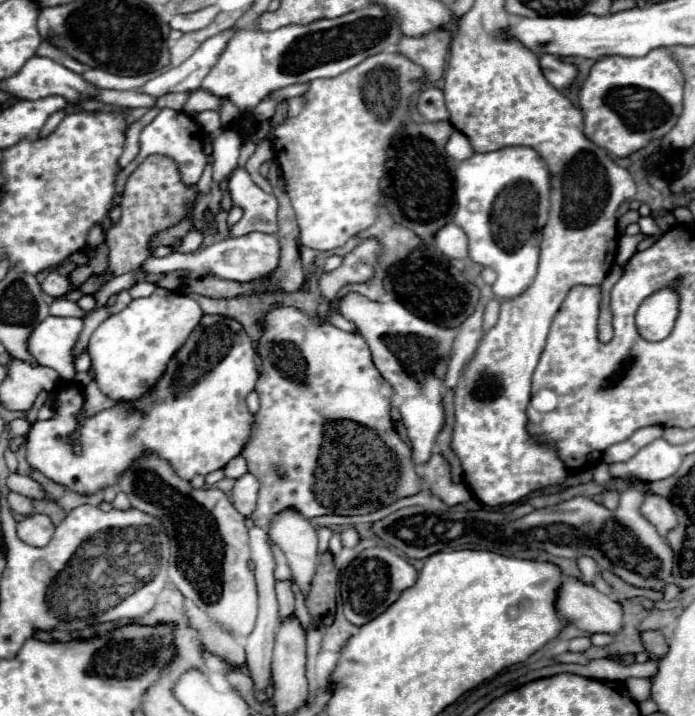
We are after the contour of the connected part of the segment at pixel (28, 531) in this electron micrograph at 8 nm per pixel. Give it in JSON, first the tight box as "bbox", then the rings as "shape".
{"bbox":[17,515,55,547],"shape":[[[29,515],[21,523],[17,523],[17,535],[23,543],[33,547],[45,547],[53,537],[55,525],[47,515]]]}

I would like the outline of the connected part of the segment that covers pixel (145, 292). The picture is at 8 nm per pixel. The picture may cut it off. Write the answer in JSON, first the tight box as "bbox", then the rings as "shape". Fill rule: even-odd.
{"bbox":[129,281,155,299],"shape":[[[139,281],[129,293],[131,293],[133,299],[137,299],[137,297],[149,297],[153,291],[155,291],[155,285],[153,285],[153,283],[149,283],[149,281]]]}

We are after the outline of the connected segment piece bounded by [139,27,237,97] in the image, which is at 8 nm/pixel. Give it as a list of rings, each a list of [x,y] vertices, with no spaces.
[[[225,29],[213,37],[209,37],[187,61],[183,61],[177,67],[171,67],[157,75],[155,79],[147,81],[139,91],[147,93],[151,97],[161,97],[167,93],[179,93],[179,91],[191,91],[201,85],[205,75],[211,71],[213,63],[221,57],[221,51],[225,51],[225,43],[235,35],[237,31]]]

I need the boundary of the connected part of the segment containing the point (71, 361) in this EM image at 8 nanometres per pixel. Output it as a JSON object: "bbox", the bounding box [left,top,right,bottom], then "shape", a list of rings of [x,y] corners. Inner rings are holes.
{"bbox":[29,317,83,377],"shape":[[[47,317],[29,337],[29,351],[43,365],[59,373],[59,377],[75,377],[75,345],[83,329],[83,319]]]}

